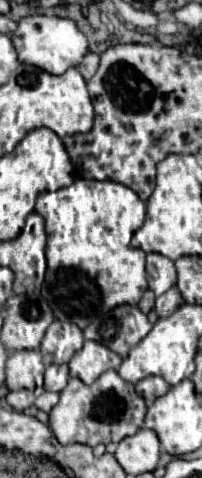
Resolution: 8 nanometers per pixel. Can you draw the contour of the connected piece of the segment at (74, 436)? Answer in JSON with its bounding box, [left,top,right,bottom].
[45,365,147,447]

